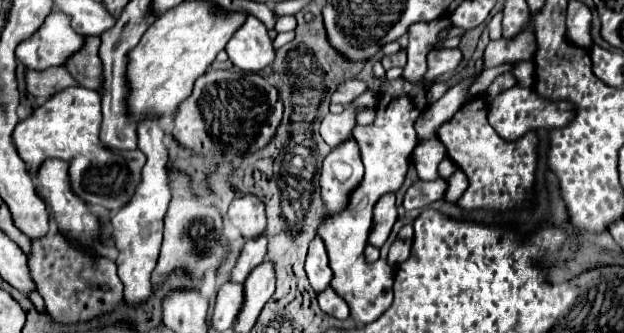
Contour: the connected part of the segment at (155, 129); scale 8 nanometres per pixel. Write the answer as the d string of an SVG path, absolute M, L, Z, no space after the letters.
M145 119L137 125L139 135L139 149L145 153L147 163L143 165L141 183L135 191L135 197L123 205L113 217L113 241L119 251L117 267L119 267L119 279L125 285L125 299L131 305L141 305L149 293L151 293L151 273L157 265L161 241L163 241L163 217L167 213L169 201L171 201L171 189L169 189L169 175L165 171L167 163L167 147L163 141L163 129L159 127L159 119Z

